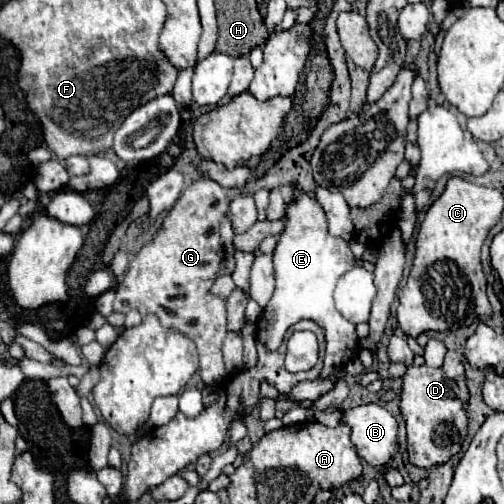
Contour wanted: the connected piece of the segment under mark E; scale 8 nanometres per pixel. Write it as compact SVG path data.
M294 189L294 201L286 207L286 227L280 233L278 245L274 249L274 269L276 269L276 291L258 321L258 341L262 341L270 351L274 351L290 325L312 319L326 329L326 357L322 375L330 375L334 369L344 367L358 349L358 335L354 323L342 319L334 307L334 287L338 277L354 267L354 255L348 243L340 237L328 233L326 217L316 197Z

